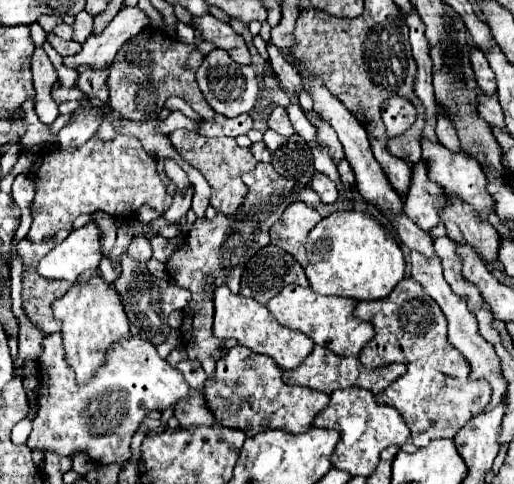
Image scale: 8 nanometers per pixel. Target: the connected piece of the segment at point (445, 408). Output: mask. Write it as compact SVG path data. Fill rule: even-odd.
M408 363L407 371L398 377L384 393L376 395L376 401L382 405L392 405L400 411L406 425L412 433L412 443L416 447L426 447L434 439L454 439L454 435L464 427L472 417L480 415L490 403L490 383L486 379L452 379L450 375L440 373L430 365Z

